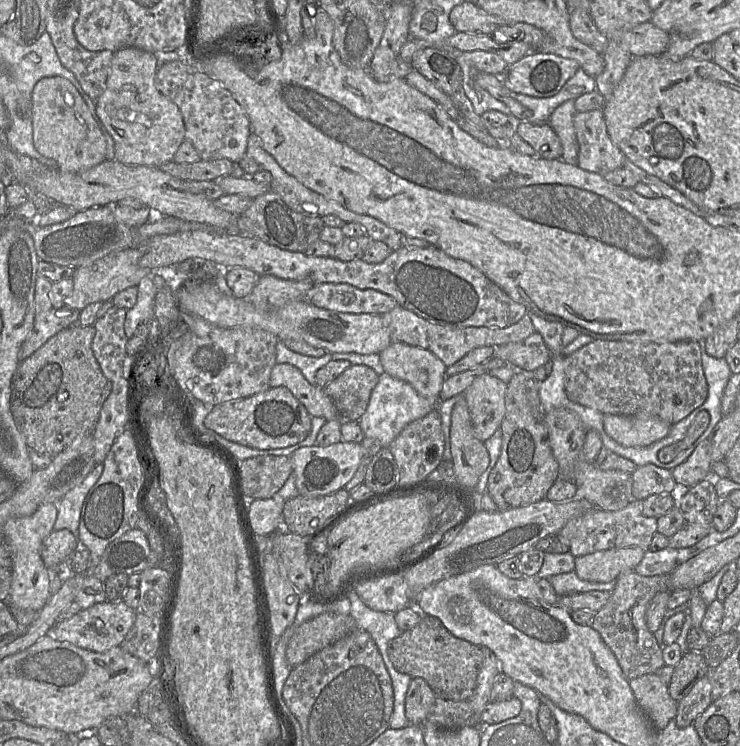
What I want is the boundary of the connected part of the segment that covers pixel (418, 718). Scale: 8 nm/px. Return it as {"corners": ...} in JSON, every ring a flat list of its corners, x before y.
{"corners":[[412,678,405,697,405,715,412,725,421,725,435,701,435,694,422,678]]}

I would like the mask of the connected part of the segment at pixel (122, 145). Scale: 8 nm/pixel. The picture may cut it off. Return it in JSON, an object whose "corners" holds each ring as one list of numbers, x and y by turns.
{"corners":[[135,47,114,52,106,89,96,100,96,113,114,140,115,159,123,164,159,167,173,160,185,139,183,116,155,86,159,63,155,53]]}

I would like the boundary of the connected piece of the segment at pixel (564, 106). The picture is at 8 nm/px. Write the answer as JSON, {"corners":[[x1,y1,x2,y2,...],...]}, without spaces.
{"corners":[[569,100,559,105,548,120,562,145,561,160,569,164,576,164,578,156,578,143,573,125,575,113,574,100]]}

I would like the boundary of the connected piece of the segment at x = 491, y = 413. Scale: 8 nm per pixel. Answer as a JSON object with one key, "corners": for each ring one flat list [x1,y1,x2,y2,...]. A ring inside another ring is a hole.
{"corners":[[489,373,477,377,465,390,475,437,485,442,501,427,507,384]]}

